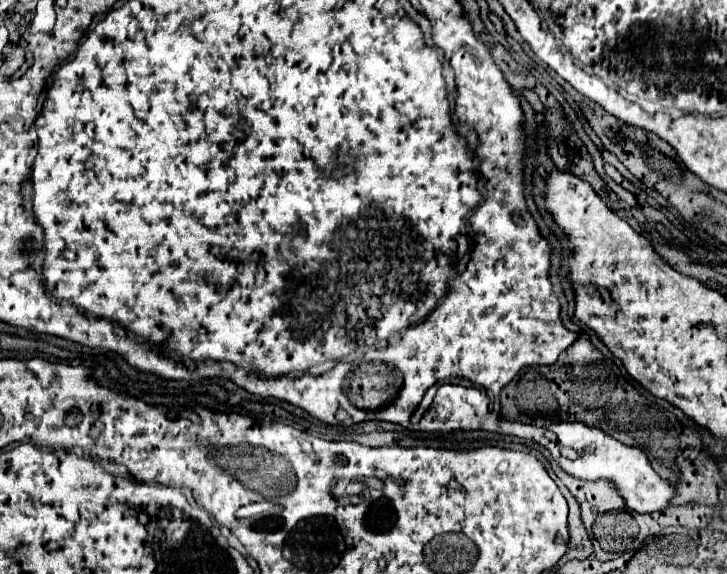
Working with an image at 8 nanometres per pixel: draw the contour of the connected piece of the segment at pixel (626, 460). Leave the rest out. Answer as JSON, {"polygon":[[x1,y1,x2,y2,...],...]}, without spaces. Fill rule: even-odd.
{"polygon":[[558,422,552,424,548,428,550,432,554,432,554,436,558,440,538,440,532,436,532,440,536,440,540,446,548,448,552,458,560,464,560,468,580,480,608,480,614,482,618,494,624,500,624,506,628,510,640,512,640,514,650,514,656,512,664,506,668,506,670,498,676,494,676,488,670,486,668,482,664,482,654,468,650,466,650,460,646,458,646,454,640,448,632,448,626,446,614,438,610,438,608,434,604,434,598,428,590,428,582,422]]}

